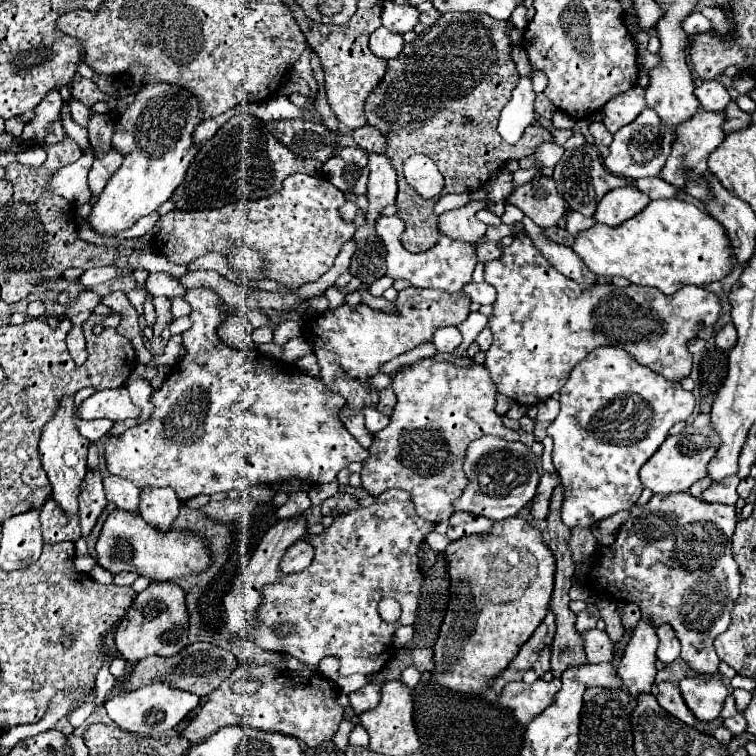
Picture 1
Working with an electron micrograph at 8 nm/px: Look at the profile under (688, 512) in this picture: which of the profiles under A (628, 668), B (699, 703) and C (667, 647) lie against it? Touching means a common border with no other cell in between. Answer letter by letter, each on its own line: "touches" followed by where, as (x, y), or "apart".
A: touches (650, 619)
B: touches (706, 676)
C: touches (675, 633)

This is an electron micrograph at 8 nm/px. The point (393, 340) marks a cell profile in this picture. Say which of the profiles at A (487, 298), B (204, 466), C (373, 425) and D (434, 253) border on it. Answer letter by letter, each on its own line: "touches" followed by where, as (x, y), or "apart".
A: touches (466, 296)
B: touches (333, 391)
C: touches (370, 406)
D: touches (436, 288)

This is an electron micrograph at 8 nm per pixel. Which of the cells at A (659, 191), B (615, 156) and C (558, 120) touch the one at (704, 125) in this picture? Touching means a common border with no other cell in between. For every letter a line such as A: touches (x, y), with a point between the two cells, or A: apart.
A: touches (669, 182)
B: touches (668, 155)
C: apart

